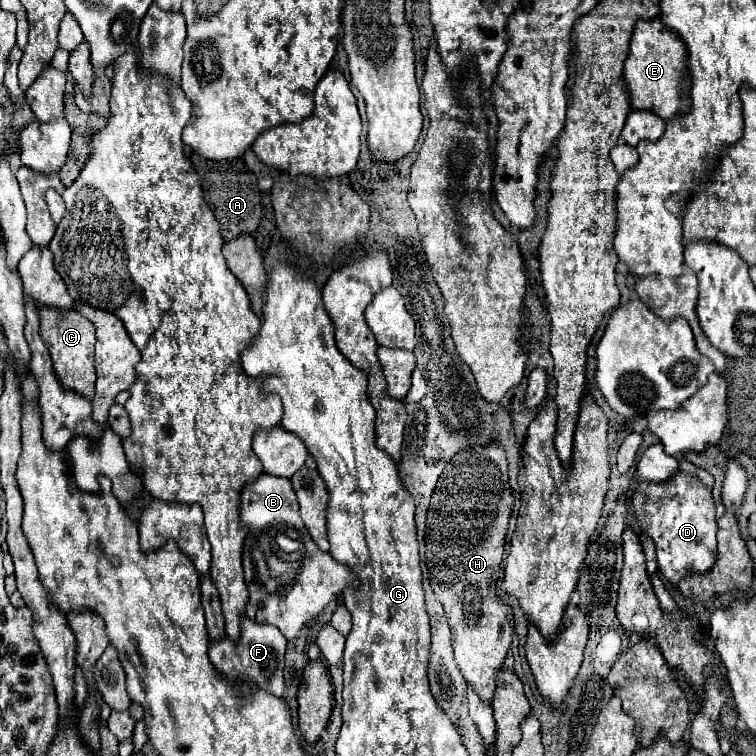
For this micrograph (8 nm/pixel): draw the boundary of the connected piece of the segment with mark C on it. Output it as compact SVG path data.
M38 307L38 319L40 319L40 337L46 343L54 373L64 385L64 389L70 389L78 395L84 395L86 399L94 397L94 343L96 343L96 329L88 319L78 315L74 309L58 309L58 307Z

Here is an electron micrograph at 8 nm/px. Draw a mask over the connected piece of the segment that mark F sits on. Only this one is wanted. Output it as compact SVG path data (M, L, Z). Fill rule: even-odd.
M248 617L240 619L240 639L232 641L228 635L210 639L210 661L212 665L230 679L246 679L272 695L282 697L284 693L284 651L286 637L272 625L256 625Z

